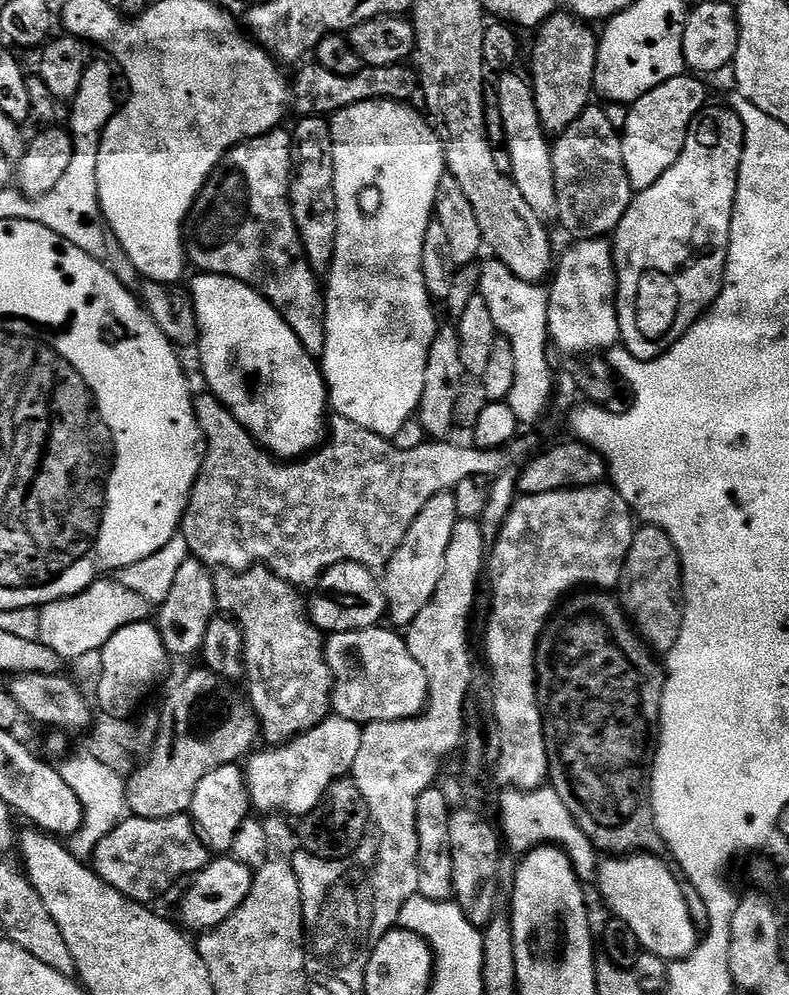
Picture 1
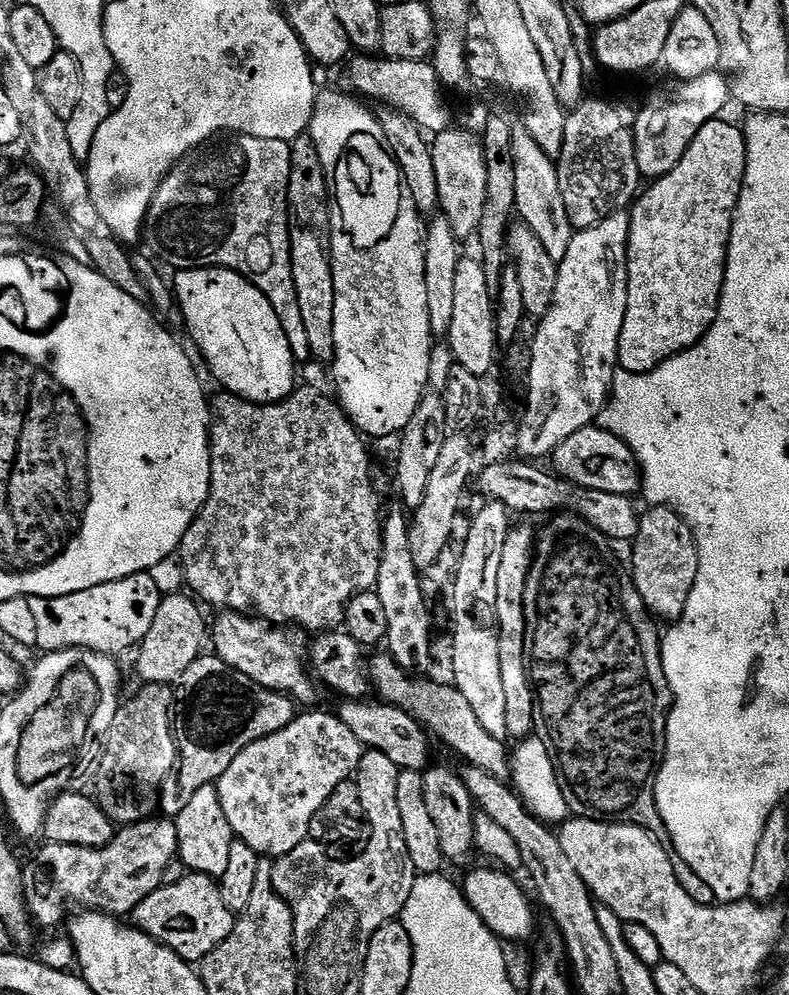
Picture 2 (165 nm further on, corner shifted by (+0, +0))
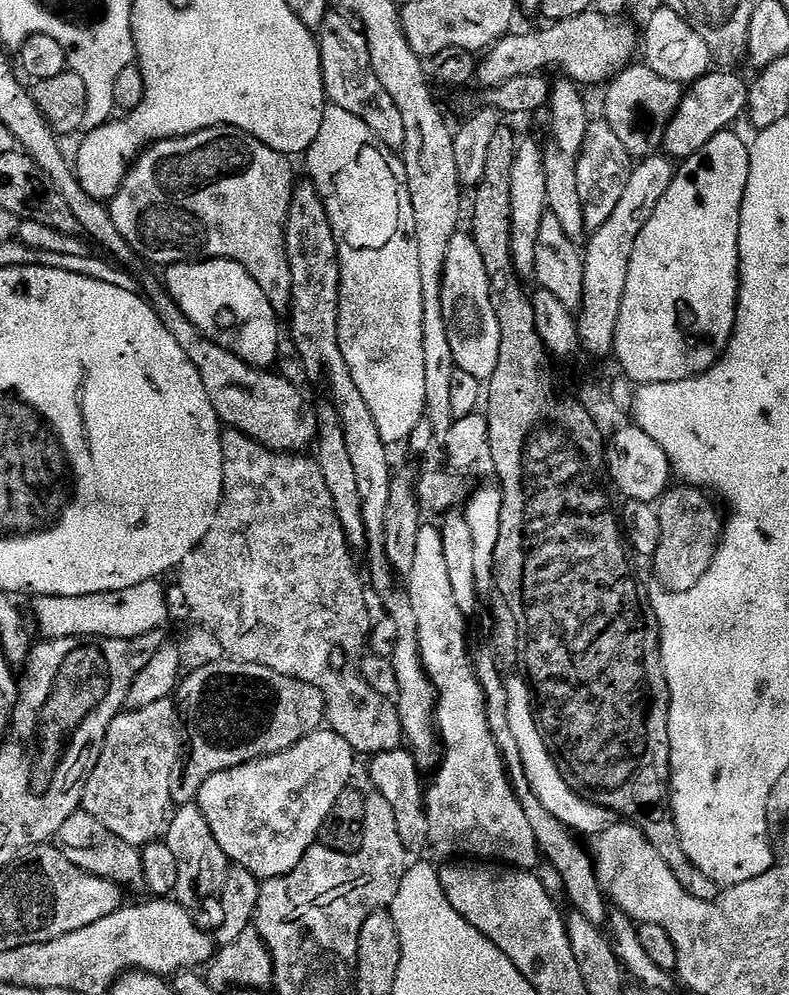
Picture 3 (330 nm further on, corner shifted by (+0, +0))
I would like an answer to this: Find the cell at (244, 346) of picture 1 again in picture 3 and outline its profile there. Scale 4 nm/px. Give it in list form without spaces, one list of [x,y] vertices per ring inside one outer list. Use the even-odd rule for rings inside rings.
[[[202,260],[186,264],[173,264],[162,276],[162,283],[180,305],[182,314],[202,330],[208,340],[230,350],[238,358],[255,368],[271,369],[281,355],[280,320],[272,304],[262,294],[262,286],[250,278],[240,264],[232,260]]]

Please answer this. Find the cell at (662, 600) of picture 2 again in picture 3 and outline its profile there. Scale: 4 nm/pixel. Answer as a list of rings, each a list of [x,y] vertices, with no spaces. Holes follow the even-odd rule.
[[[669,487],[658,501],[662,542],[658,542],[658,550],[651,557],[650,564],[668,592],[685,592],[698,586],[706,570],[710,570],[720,548],[720,539],[724,537],[726,520],[702,489],[676,487]]]

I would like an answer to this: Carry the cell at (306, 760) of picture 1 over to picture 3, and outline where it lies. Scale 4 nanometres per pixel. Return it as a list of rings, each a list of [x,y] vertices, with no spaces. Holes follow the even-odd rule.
[[[321,730],[302,738],[294,746],[290,746],[278,754],[260,756],[257,760],[251,760],[242,766],[234,766],[230,770],[222,770],[218,774],[206,778],[206,782],[202,782],[200,787],[198,803],[202,814],[206,814],[206,822],[210,822],[210,830],[214,830],[214,838],[218,838],[218,846],[222,846],[222,850],[235,867],[250,870],[250,874],[254,874],[261,882],[273,880],[279,876],[288,876],[294,870],[294,866],[298,866],[298,862],[302,862],[302,858],[313,851],[315,844],[312,843],[315,840],[317,843],[321,839],[324,823],[330,810],[334,810],[334,802],[338,802],[338,794],[342,794],[353,783],[352,771],[356,768],[356,760],[358,760],[357,753],[353,752],[350,742],[346,742],[346,738],[342,738],[331,730]]]

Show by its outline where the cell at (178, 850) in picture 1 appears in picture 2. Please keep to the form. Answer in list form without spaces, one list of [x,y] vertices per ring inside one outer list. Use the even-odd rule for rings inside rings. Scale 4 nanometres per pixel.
[[[149,818],[121,827],[102,848],[45,843],[45,848],[24,868],[24,897],[28,912],[41,929],[63,925],[64,907],[73,900],[84,910],[127,917],[154,890],[162,886],[163,875],[177,859],[178,830],[168,818]]]

